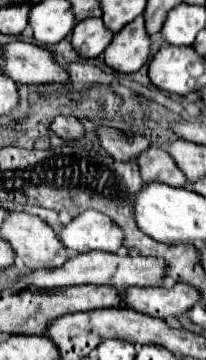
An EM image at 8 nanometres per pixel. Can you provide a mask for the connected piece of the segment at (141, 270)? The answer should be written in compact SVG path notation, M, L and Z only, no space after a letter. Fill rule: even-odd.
M85 252L73 256L69 262L65 262L57 270L37 270L29 272L23 278L25 286L37 286L37 288L55 288L55 286L79 286L79 284L99 284L99 286L119 286L119 288L131 288L131 286L161 286L163 278L167 274L167 262L163 258L155 256L119 256L111 252Z

